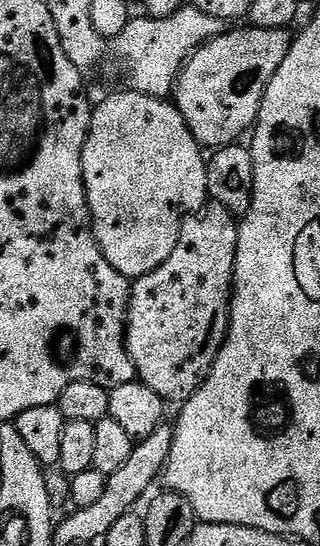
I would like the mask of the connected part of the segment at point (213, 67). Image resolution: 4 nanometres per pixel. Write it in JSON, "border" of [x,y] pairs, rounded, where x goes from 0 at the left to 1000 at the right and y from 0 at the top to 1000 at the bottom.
{"border":[[[759,49],[728,59],[691,57],[628,81],[578,110],[550,147],[550,200],[569,209],[594,245],[650,275],[741,262],[750,247],[797,229],[831,158],[869,121],[881,121],[881,106],[894,106],[919,71],[897,51]]]}

